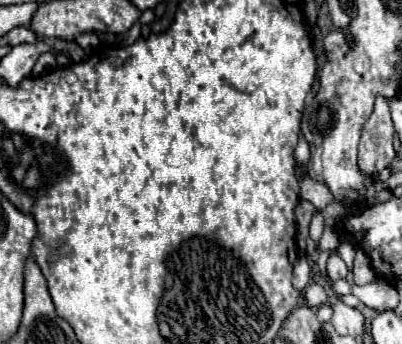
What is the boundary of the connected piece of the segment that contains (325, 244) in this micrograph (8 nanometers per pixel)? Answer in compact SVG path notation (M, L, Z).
M328 226L328 228L324 230L320 242L318 242L318 252L322 252L322 250L334 250L338 244L340 244L340 242L338 242L338 236L336 236L334 228Z

